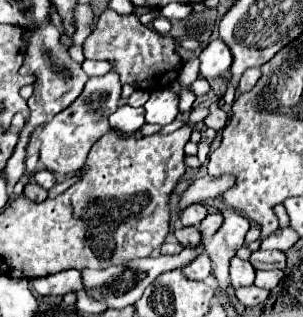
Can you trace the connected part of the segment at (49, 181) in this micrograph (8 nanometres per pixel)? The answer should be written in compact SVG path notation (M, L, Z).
M41 168L41 170L37 170L33 178L35 178L35 182L37 182L37 184L41 184L45 190L49 190L49 188L55 184L55 176L53 176L49 170L43 170L43 168Z

